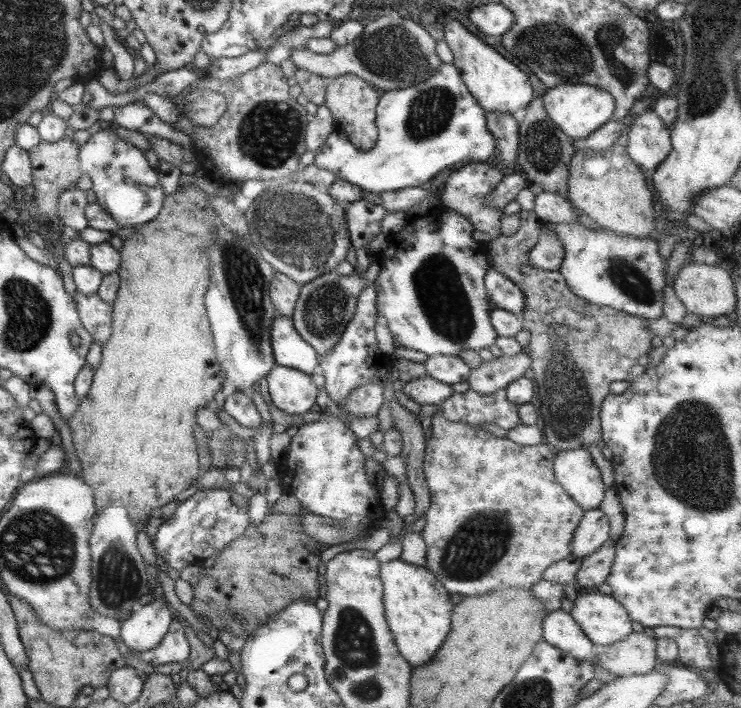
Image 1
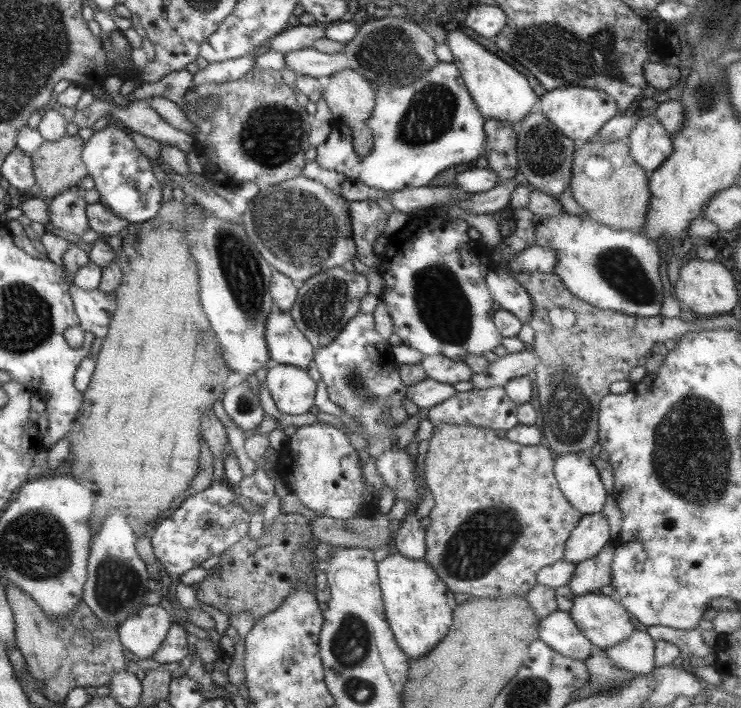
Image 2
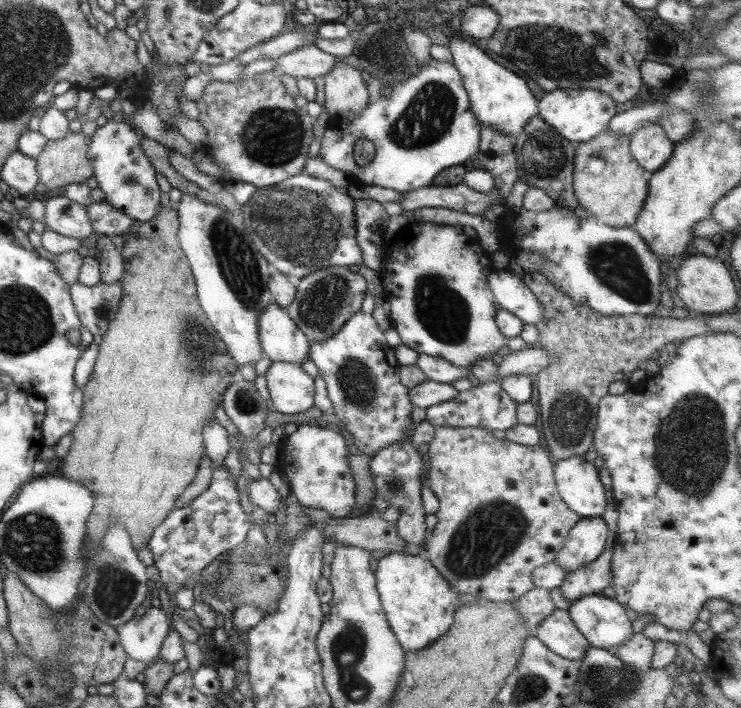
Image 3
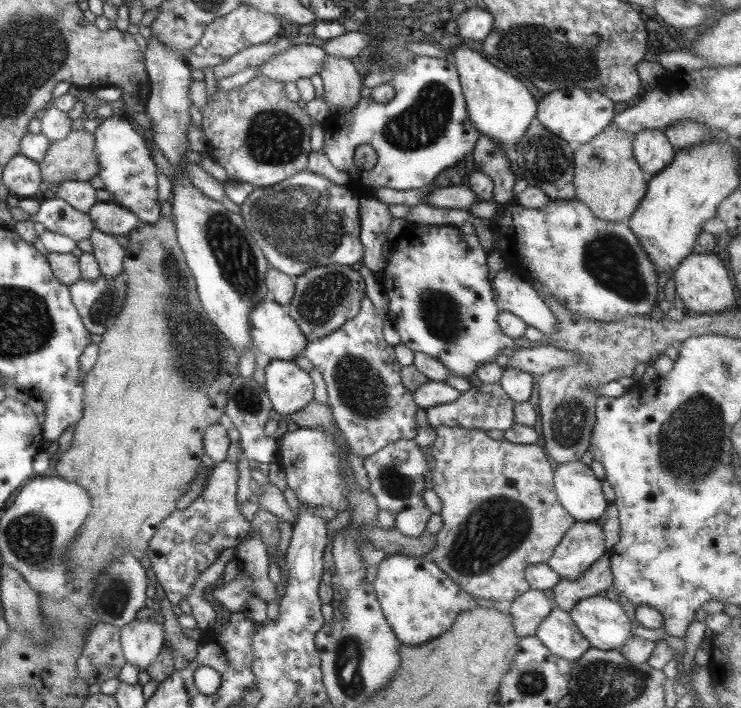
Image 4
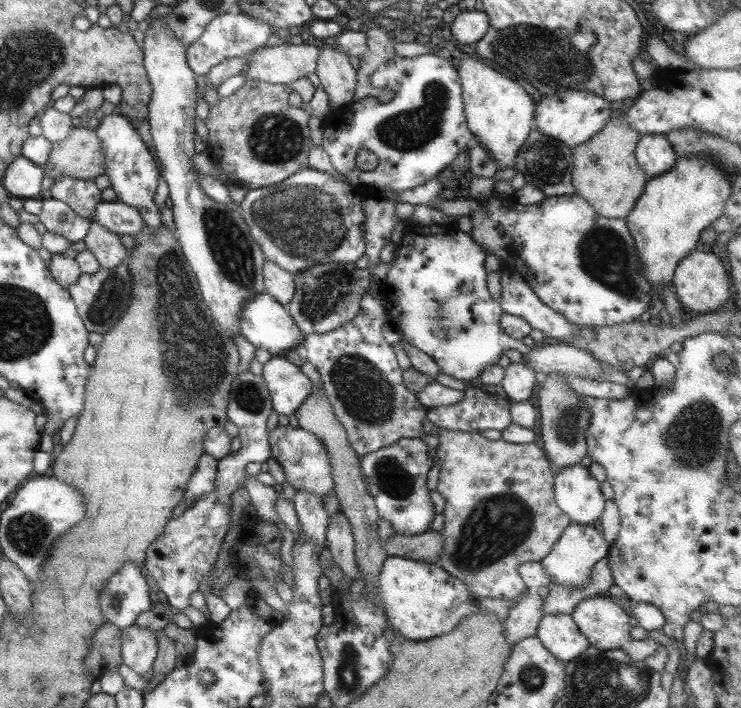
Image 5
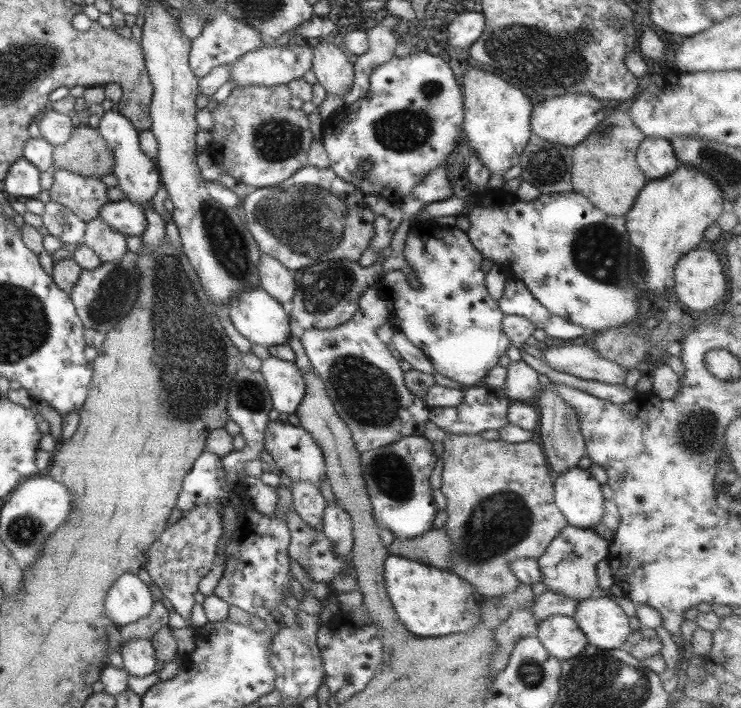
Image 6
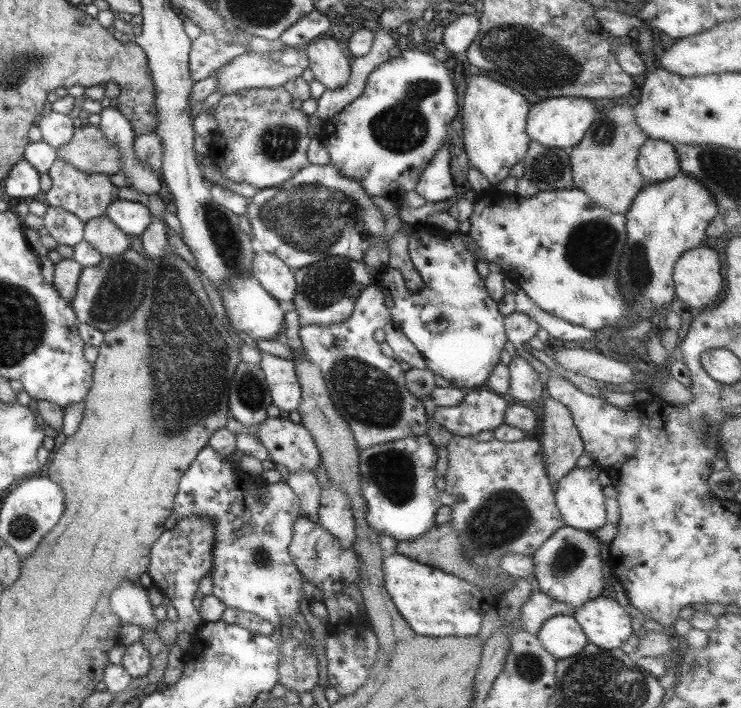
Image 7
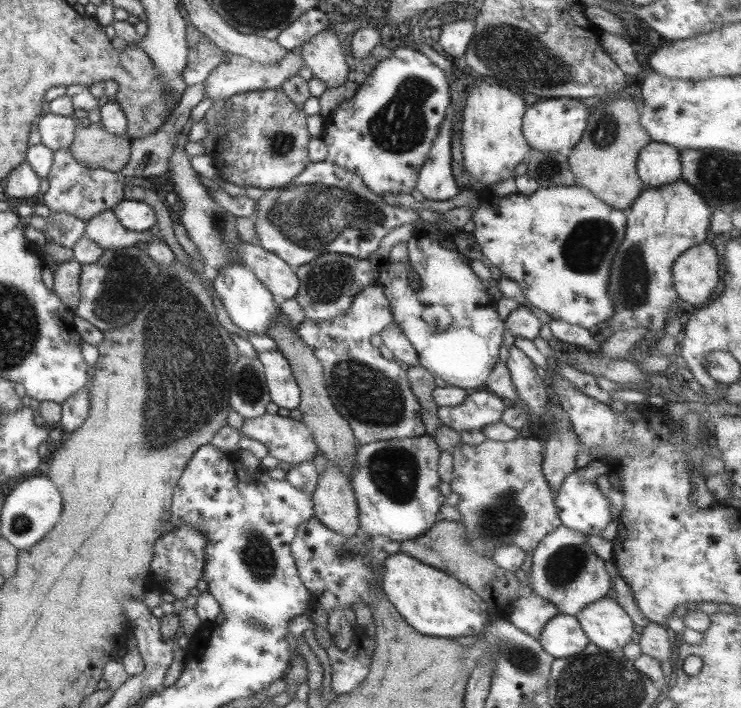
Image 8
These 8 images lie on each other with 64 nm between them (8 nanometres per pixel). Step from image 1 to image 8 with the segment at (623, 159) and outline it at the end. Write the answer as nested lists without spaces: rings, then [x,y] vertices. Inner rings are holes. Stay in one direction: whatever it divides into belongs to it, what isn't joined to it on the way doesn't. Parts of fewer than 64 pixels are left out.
[[[617,98],[611,104],[605,104],[605,114],[589,116],[579,143],[565,155],[574,184],[587,188],[603,204],[623,211],[627,211],[644,189],[636,173],[636,161],[639,152],[651,142],[651,138],[639,125],[638,119],[635,102]]]

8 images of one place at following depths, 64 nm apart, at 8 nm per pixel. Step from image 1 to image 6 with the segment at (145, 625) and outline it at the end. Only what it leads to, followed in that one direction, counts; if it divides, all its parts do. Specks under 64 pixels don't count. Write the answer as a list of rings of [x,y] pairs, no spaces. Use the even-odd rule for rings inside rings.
[[[131,638],[120,646],[123,670],[131,676],[147,676],[154,672],[154,648],[145,639]]]

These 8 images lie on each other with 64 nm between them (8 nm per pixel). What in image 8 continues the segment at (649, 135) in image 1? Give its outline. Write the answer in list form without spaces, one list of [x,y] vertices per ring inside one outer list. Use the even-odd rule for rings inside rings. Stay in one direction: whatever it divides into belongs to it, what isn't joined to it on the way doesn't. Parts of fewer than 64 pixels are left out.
[[[649,142],[637,156],[636,173],[647,189],[674,183],[681,176],[678,151],[667,144]]]

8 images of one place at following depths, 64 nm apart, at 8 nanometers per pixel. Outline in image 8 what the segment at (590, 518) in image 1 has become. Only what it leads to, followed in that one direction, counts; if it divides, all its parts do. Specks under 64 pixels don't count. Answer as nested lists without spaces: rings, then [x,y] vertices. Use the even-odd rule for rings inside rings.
[[[563,525],[557,526],[547,533],[539,544],[535,546],[531,554],[531,572],[529,572],[529,592],[551,602],[558,610],[557,612],[575,616],[587,604],[605,598],[607,591],[611,589],[610,577],[604,570],[604,562],[593,552],[593,549],[585,543],[583,533],[571,530]]]

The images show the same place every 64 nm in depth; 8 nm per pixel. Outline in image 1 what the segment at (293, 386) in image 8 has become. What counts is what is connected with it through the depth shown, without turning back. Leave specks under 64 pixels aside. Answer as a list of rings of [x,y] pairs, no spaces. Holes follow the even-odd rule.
[[[275,365],[265,379],[272,403],[285,414],[303,414],[315,403],[318,390],[303,372]]]

